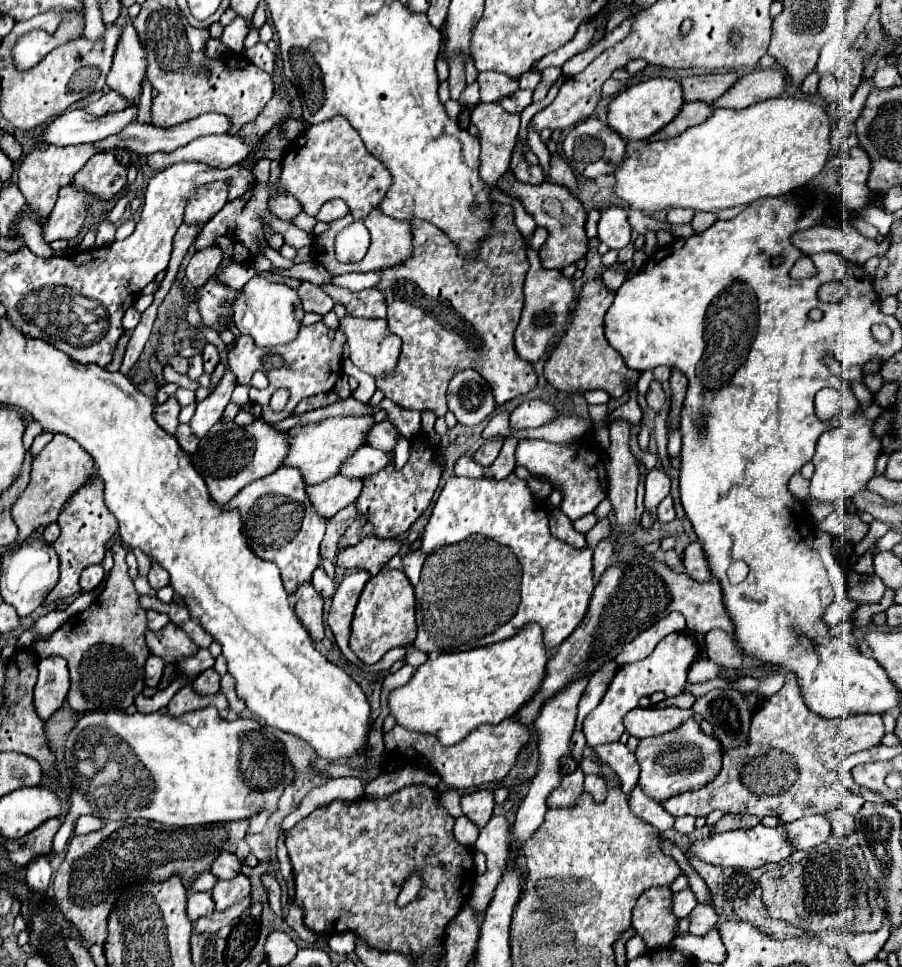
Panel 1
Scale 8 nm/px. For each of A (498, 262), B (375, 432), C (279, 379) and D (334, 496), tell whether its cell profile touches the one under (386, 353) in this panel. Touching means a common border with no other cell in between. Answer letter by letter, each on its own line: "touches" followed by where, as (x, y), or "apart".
A: touches (400, 348)
B: apart
C: touches (343, 333)
D: apart

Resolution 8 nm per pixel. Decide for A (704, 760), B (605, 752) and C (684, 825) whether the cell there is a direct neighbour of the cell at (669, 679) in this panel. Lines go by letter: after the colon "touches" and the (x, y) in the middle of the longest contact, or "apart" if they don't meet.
A: apart
B: touches (605, 743)
C: apart

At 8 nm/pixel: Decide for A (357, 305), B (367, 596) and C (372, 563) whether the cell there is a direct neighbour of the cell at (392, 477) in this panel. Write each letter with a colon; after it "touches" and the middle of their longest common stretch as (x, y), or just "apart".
A: apart
B: apart
C: touches (383, 538)

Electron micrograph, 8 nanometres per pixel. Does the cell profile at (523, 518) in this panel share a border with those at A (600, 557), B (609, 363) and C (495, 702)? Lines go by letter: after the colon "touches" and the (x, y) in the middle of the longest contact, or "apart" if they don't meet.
A: touches (592, 566)
B: apart
C: touches (505, 639)

